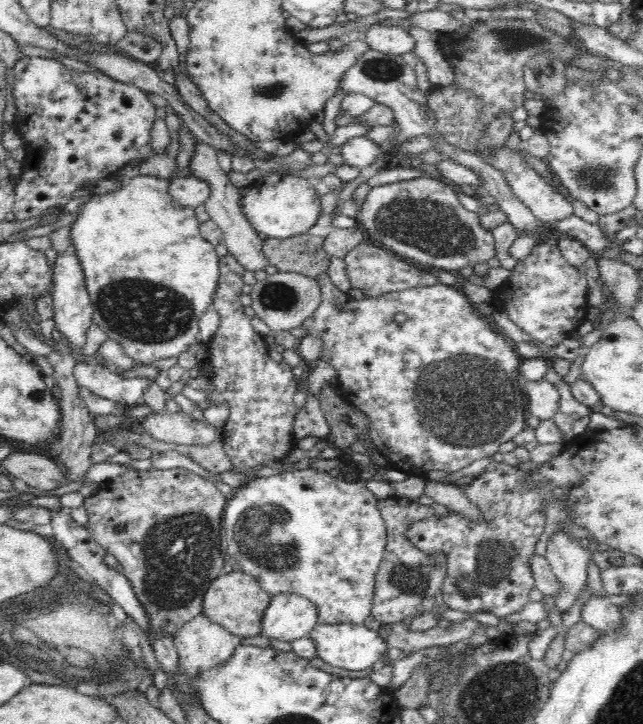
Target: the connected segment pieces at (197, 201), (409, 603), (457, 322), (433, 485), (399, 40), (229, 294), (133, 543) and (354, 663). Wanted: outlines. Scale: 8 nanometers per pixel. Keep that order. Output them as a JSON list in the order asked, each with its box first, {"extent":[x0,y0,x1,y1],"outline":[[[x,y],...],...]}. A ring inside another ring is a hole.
[{"extent":[168,175,211,208],"outline":[[[189,175],[174,179],[168,187],[168,193],[179,204],[195,208],[208,200],[211,190],[208,182]]]},{"extent":[371,496,446,625],"outline":[[[400,496],[377,500],[387,530],[387,543],[384,558],[375,574],[375,591],[371,616],[383,625],[401,622],[408,616],[417,616],[418,606],[424,598],[434,598],[441,591],[445,577],[446,555],[438,552],[436,556],[428,556],[419,548],[415,548],[408,540],[406,531],[414,521],[427,519],[436,515],[429,505],[419,503]]]},{"extent":[303,274,528,475],"outline":[[[322,274],[317,280],[322,293],[322,302],[316,309],[316,312],[303,322],[303,328],[306,334],[318,336],[322,340],[320,358],[327,362],[337,372],[338,386],[342,395],[345,395],[350,402],[360,412],[364,412],[369,419],[368,436],[372,444],[386,457],[388,466],[398,468],[408,475],[425,475],[430,470],[444,470],[447,473],[458,472],[472,464],[474,460],[480,458],[492,457],[498,452],[498,447],[514,436],[520,434],[527,427],[528,401],[523,392],[521,377],[519,374],[520,357],[515,345],[502,333],[502,329],[497,327],[491,319],[481,316],[473,303],[469,301],[462,291],[454,287],[446,286],[440,281],[434,286],[416,286],[406,290],[399,290],[393,293],[383,294],[379,297],[366,297],[362,300],[356,300],[348,292],[342,292],[332,284],[330,276]],[[406,352],[418,352],[422,361],[418,369],[409,369],[404,360]]]},{"extent":[424,480,483,521],"outline":[[[427,480],[424,494],[430,496],[434,502],[446,506],[449,511],[462,513],[472,521],[483,521],[479,508],[473,502],[470,502],[463,487],[455,483]]]},{"extent":[365,23,414,55],"outline":[[[376,23],[365,33],[365,41],[372,50],[395,55],[406,54],[414,50],[414,37],[406,31],[406,27],[384,26]]]},{"extent":[200,253,299,469],"outline":[[[230,253],[220,258],[219,266],[219,284],[218,289],[214,292],[211,308],[214,308],[220,316],[220,324],[208,342],[208,352],[206,361],[202,364],[202,374],[200,377],[206,377],[208,381],[208,391],[211,392],[207,400],[208,405],[224,405],[229,410],[229,418],[224,425],[222,432],[222,442],[224,451],[232,465],[243,469],[244,467],[255,467],[256,465],[264,466],[267,463],[284,458],[290,450],[296,447],[295,438],[293,437],[293,426],[299,408],[294,402],[294,394],[298,390],[296,378],[292,373],[292,367],[275,363],[270,355],[268,344],[270,341],[256,333],[251,318],[244,315],[243,305],[240,303],[240,296],[245,295],[242,292],[244,286],[245,269],[239,264]]]},{"extent":[83,468,228,640],"outline":[[[150,468],[144,471],[130,469],[114,480],[101,483],[95,494],[84,500],[83,506],[88,514],[86,526],[88,534],[92,535],[92,538],[98,542],[102,548],[106,549],[108,554],[114,555],[118,559],[118,562],[122,564],[124,576],[132,582],[132,589],[134,589],[134,593],[138,595],[138,602],[144,605],[151,627],[151,630],[146,633],[148,640],[154,638],[154,635],[158,635],[159,638],[162,634],[174,636],[178,634],[190,620],[197,618],[199,615],[203,615],[202,600],[204,600],[204,594],[206,594],[206,590],[210,588],[210,584],[214,582],[214,578],[218,578],[218,576],[223,573],[224,564],[227,560],[226,556],[222,553],[224,540],[222,539],[223,528],[221,525],[227,499],[228,497],[220,492],[214,482],[206,480],[198,473],[186,468],[169,468],[166,470]]]},{"extent":[308,623,390,670],"outline":[[[318,623],[314,626],[314,630],[308,636],[313,639],[317,646],[317,656],[323,661],[346,670],[364,670],[370,668],[375,664],[380,657],[386,653],[390,647],[374,629],[370,629],[363,625],[354,624],[338,624],[326,625]]]}]

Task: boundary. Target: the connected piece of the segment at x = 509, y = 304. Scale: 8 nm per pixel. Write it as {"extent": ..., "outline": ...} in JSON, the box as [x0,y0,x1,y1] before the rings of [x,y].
{"extent":[490,241,590,350],"outline":[[[551,241],[536,244],[528,258],[524,258],[522,262],[517,262],[512,273],[512,277],[506,283],[492,291],[490,302],[493,303],[496,310],[498,308],[505,310],[510,320],[542,348],[548,346],[553,350],[562,340],[570,339],[575,335],[577,328],[585,322],[590,307],[588,304],[587,274],[583,268],[571,266],[568,261],[564,260],[556,244]]]}

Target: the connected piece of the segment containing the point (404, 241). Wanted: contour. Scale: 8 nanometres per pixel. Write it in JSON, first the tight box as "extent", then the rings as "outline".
{"extent":[356,177,496,272],"outline":[[[424,177],[372,187],[362,204],[356,220],[367,239],[404,260],[439,270],[460,272],[468,266],[474,267],[476,264],[496,259],[492,231],[482,227],[480,214],[466,210],[458,200],[457,192],[445,185],[442,179]]]}

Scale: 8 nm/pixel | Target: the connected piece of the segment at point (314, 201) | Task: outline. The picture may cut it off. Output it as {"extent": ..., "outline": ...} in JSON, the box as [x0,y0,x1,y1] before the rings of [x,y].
{"extent":[240,175,321,239],"outline":[[[262,175],[254,184],[241,188],[240,193],[244,215],[256,232],[264,238],[287,239],[304,234],[321,216],[321,198],[317,194],[313,180],[291,175]]]}

